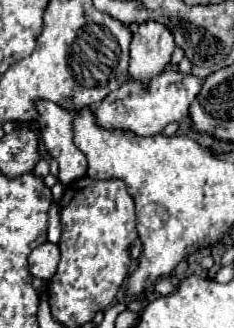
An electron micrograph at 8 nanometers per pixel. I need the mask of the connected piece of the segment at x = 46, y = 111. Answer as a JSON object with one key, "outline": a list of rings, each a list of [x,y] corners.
{"outline":[[[37,102],[39,130],[47,152],[59,164],[59,182],[69,184],[87,174],[87,158],[73,142],[73,114],[53,102]]]}

